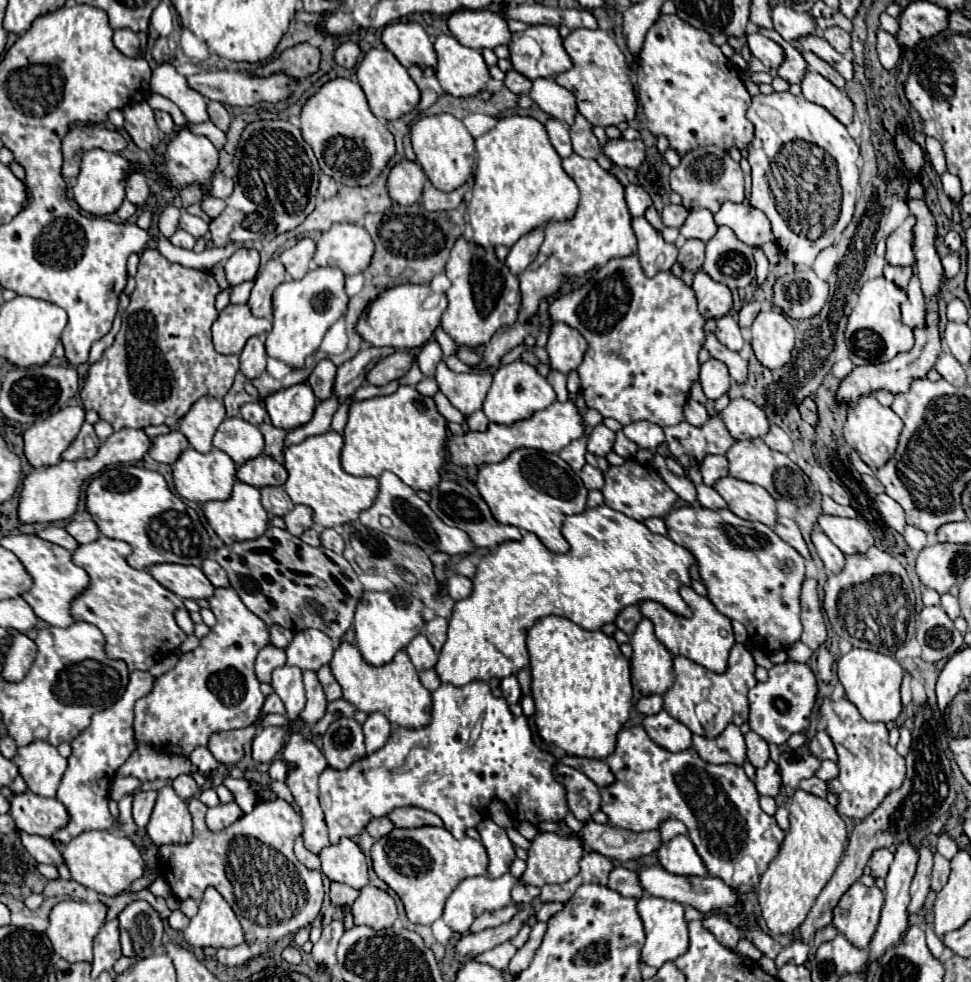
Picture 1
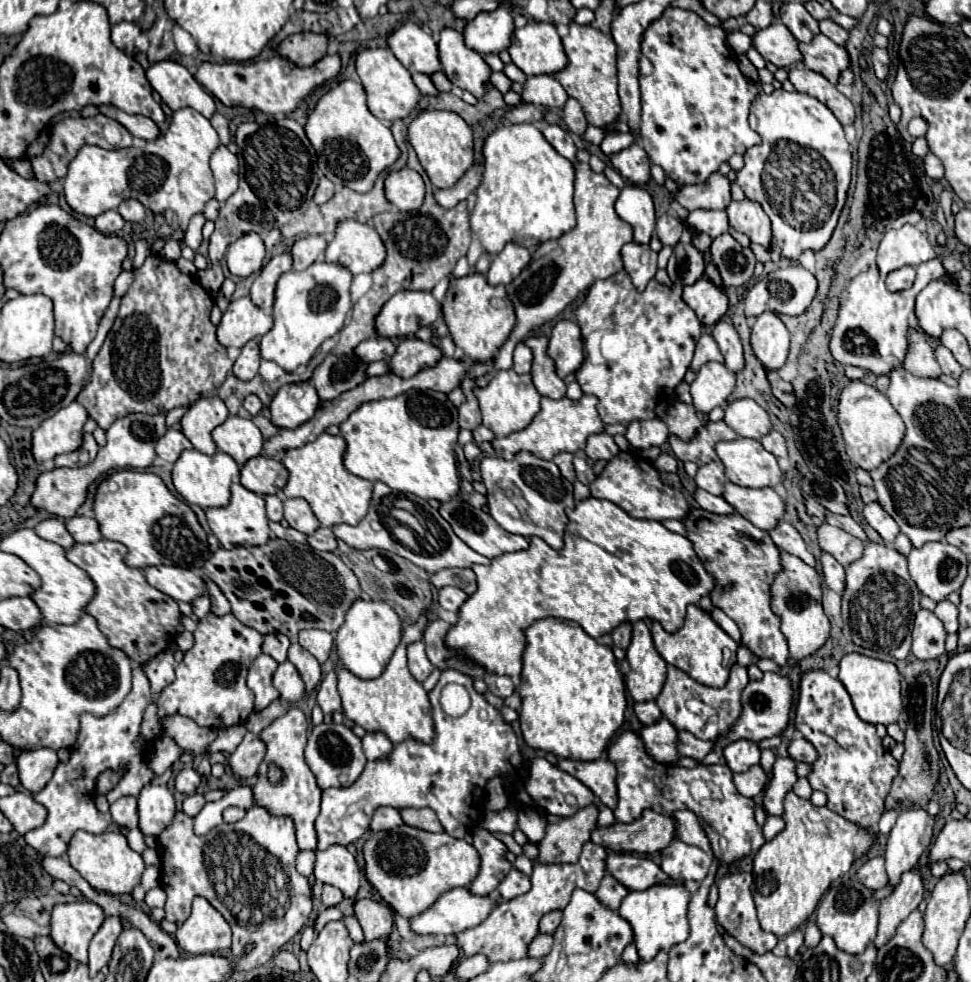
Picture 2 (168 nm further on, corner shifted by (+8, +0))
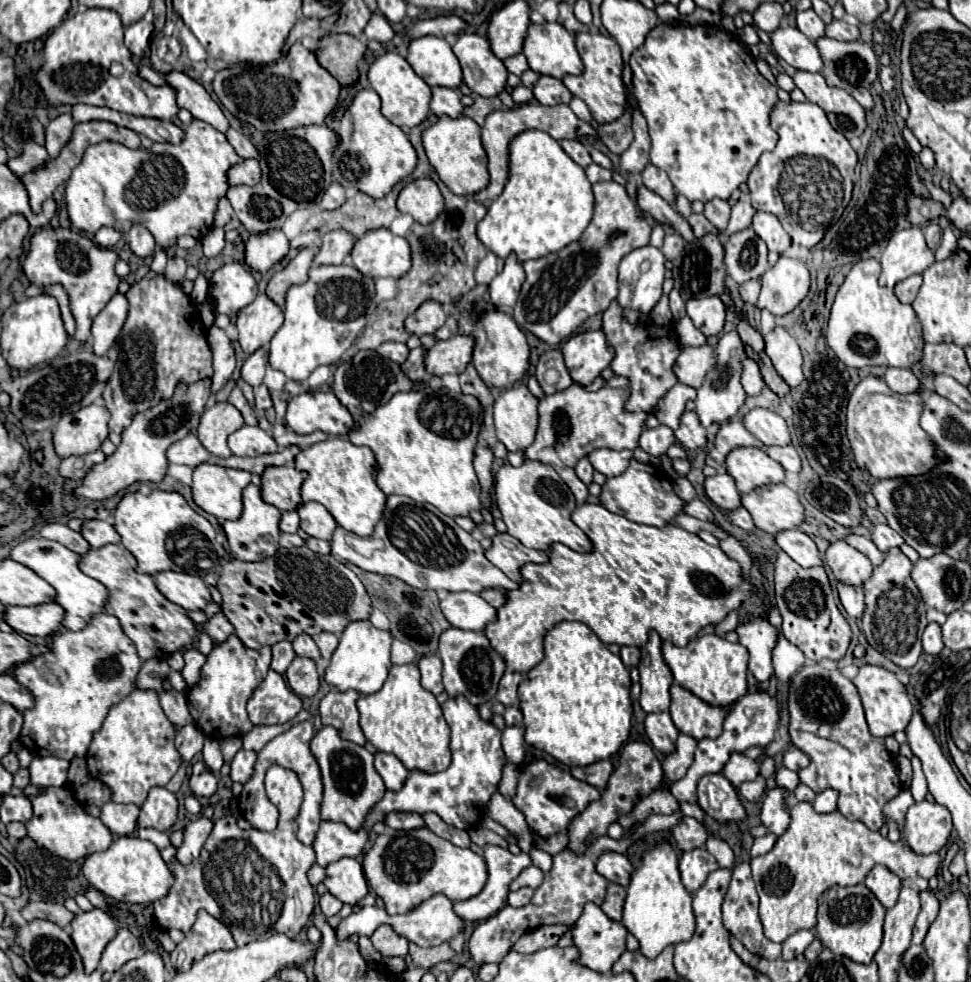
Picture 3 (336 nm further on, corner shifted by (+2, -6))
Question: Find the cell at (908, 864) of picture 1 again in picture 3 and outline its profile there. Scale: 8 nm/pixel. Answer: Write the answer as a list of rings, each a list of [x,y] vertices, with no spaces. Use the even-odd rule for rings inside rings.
[[[914,803],[908,809],[904,839],[906,845],[918,855],[930,855],[940,851],[952,833],[952,815],[948,807],[940,803]]]

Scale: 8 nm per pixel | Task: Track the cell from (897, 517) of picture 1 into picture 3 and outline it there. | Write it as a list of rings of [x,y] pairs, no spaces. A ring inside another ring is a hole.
[[[874,525],[872,541],[882,553],[888,553],[888,549],[900,547],[904,543],[904,539],[894,529],[890,529],[888,525]]]

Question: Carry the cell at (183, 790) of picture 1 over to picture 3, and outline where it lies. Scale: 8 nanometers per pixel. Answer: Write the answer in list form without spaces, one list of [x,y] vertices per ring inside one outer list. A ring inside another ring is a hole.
[[[206,769],[200,775],[192,775],[190,777],[190,789],[192,789],[192,793],[196,797],[210,797],[210,795],[214,795],[216,787],[218,787],[218,779],[214,777],[214,773],[210,769]]]

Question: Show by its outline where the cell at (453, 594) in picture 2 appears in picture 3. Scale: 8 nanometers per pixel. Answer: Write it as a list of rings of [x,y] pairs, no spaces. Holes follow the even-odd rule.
[[[448,593],[440,601],[440,609],[452,627],[464,631],[482,631],[492,619],[496,619],[496,609],[486,603],[476,593]]]

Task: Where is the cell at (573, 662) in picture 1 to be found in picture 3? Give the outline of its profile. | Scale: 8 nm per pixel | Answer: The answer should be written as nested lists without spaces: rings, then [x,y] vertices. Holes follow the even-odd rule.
[[[562,621],[544,637],[544,659],[518,687],[526,743],[570,767],[586,767],[612,757],[630,735],[630,675],[622,659],[608,651],[584,623]]]

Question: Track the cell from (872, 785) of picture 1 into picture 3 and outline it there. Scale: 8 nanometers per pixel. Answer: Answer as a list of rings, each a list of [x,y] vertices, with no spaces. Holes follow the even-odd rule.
[[[806,663],[800,671],[796,671],[790,679],[788,687],[788,715],[790,715],[790,741],[796,749],[804,751],[810,757],[810,765],[798,771],[798,777],[812,791],[820,793],[826,787],[834,787],[840,793],[838,809],[848,819],[858,819],[866,823],[872,831],[882,827],[882,807],[886,801],[896,797],[902,789],[898,779],[898,765],[892,753],[888,753],[884,739],[874,737],[868,731],[864,709],[856,685],[846,679],[836,667],[824,667],[824,663]]]

